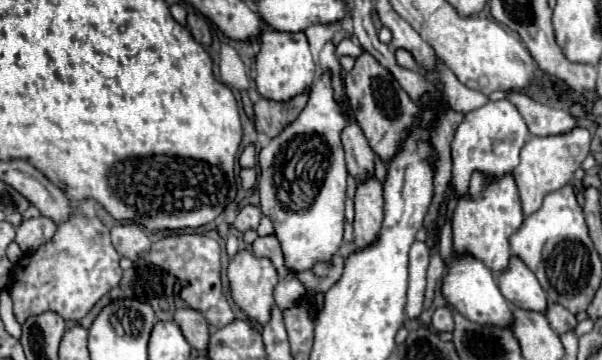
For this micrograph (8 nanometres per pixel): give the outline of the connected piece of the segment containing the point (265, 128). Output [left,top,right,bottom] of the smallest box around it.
[254,93,308,137]

